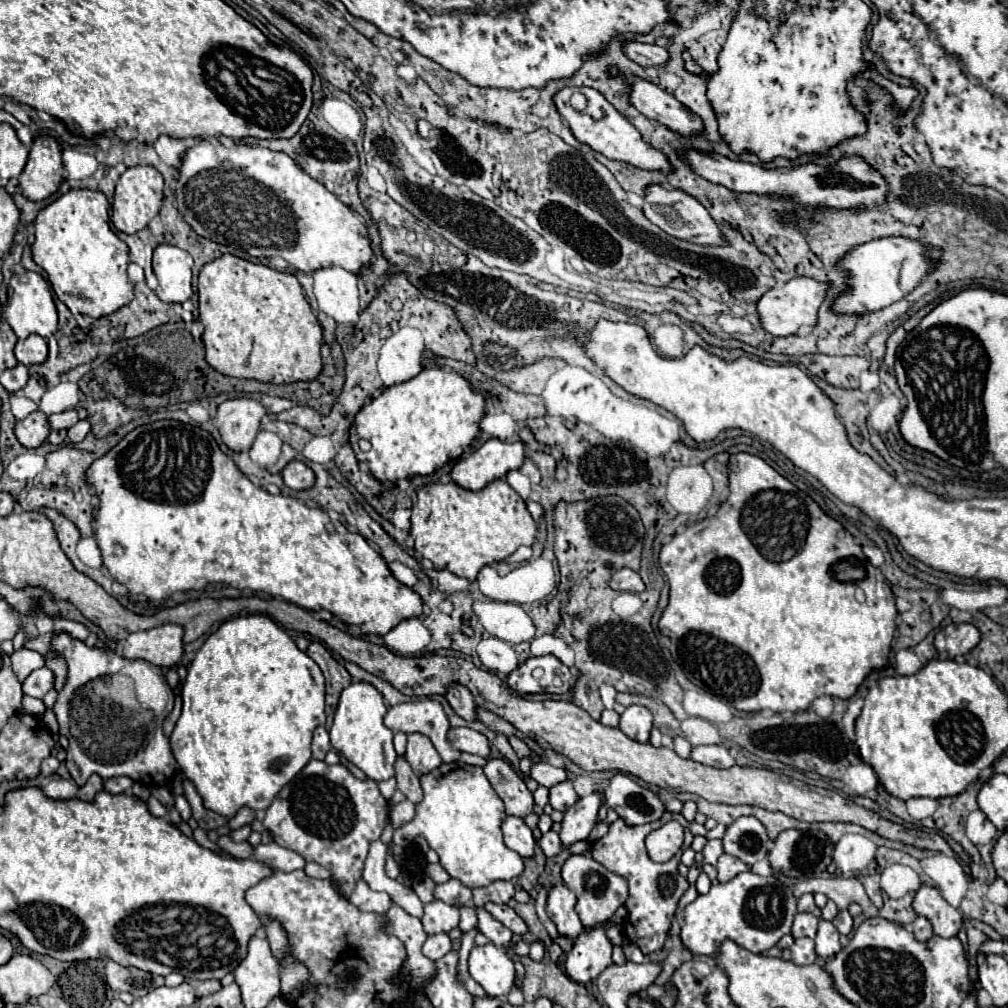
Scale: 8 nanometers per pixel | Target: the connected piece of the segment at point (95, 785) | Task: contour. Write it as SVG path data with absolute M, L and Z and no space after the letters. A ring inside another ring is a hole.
M92 774L90 778L88 778L88 782L78 790L78 794L76 794L76 798L78 800L84 800L84 802L92 802L94 800L94 796L102 790L102 778L98 776L98 774Z

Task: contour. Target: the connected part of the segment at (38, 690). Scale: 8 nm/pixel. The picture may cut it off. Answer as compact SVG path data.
M40 668L40 670L34 670L26 682L22 684L22 690L24 694L28 696L34 696L34 698L44 698L46 692L52 688L54 684L54 676L48 668Z

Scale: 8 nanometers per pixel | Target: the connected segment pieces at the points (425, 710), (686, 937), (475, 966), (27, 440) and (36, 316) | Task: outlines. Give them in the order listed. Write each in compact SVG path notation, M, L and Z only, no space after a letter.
M426 698L426 700L402 702L402 704L390 706L390 710L384 718L384 724L392 732L404 732L404 734L420 732L420 734L428 736L444 762L460 760L460 752L456 752L446 738L450 724L448 724L444 708L438 700Z
M752 870L738 874L726 884L714 884L708 894L698 896L684 910L682 942L694 954L714 956L724 938L732 938L750 952L766 952L792 928L796 898L788 886L774 876L760 876Z
M494 944L472 948L468 956L468 972L486 990L488 996L496 998L506 998L516 980L512 958L504 948Z
M32 412L28 418L16 422L16 438L26 448L38 448L50 434L50 422L44 412Z
M36 272L14 274L8 286L8 304L4 308L4 318L20 340L26 340L30 334L50 338L58 330L58 312L56 312L48 282Z

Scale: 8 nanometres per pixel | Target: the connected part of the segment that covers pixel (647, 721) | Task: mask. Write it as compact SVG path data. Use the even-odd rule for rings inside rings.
M630 706L620 718L620 730L638 742L648 742L652 730L652 714L644 706Z

